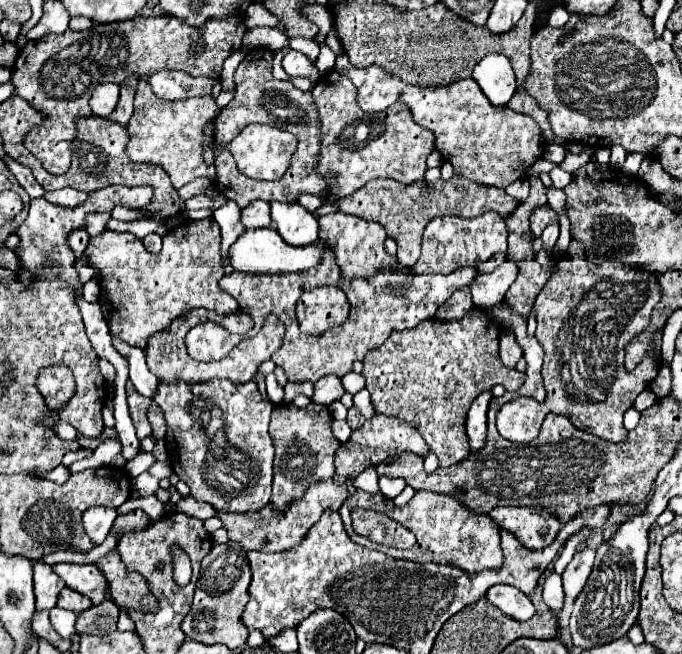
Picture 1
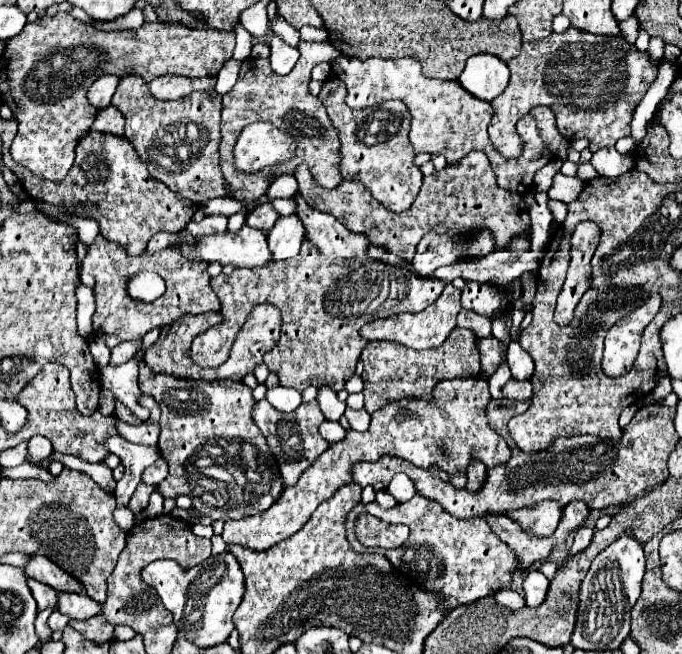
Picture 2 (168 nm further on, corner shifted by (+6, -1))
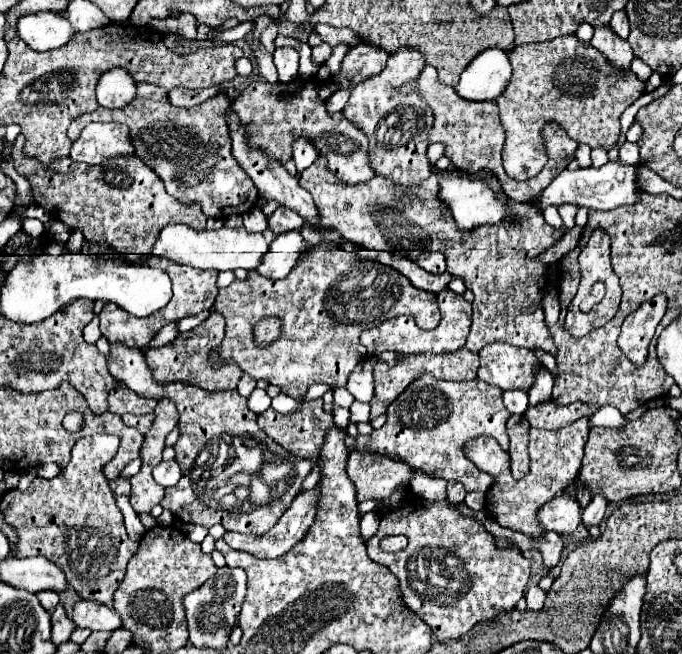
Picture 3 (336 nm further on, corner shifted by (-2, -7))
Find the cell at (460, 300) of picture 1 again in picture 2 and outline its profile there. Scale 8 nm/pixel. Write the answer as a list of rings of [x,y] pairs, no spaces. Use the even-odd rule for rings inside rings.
[[[447,284],[441,296],[423,312],[419,313],[401,313],[381,320],[373,320],[361,328],[361,334],[369,340],[393,340],[403,346],[409,346],[413,350],[425,350],[431,346],[439,346],[449,332],[455,328],[457,314],[461,310],[461,290],[457,290],[453,284]]]

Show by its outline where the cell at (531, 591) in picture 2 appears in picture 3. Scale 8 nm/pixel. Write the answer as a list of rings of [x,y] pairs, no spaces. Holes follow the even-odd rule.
[[[529,586],[525,592],[525,600],[527,600],[527,610],[539,610],[545,602],[545,592],[539,586]]]

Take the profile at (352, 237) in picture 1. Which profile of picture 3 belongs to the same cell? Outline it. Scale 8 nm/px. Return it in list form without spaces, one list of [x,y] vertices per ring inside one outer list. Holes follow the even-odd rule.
[[[229,108],[229,112],[227,112],[227,124],[229,124],[229,136],[231,136],[231,152],[233,152],[233,156],[239,160],[239,166],[241,166],[241,168],[251,176],[251,180],[255,182],[259,194],[261,194],[265,200],[277,200],[281,206],[287,206],[287,208],[299,212],[307,224],[311,224],[311,226],[315,226],[315,228],[323,228],[323,226],[319,224],[317,208],[315,208],[309,192],[305,192],[305,190],[299,186],[297,178],[291,176],[291,174],[285,170],[283,164],[277,164],[277,160],[273,160],[271,156],[265,156],[265,152],[257,152],[257,148],[253,150],[253,148],[249,148],[249,144],[245,144],[245,136],[247,136],[245,126],[241,124],[241,120],[237,120],[237,114],[235,114],[231,108]]]

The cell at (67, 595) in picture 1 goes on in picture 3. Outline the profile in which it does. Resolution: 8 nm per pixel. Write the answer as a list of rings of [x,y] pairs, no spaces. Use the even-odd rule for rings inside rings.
[[[79,600],[73,610],[73,622],[79,628],[89,628],[89,630],[117,630],[121,628],[121,616],[105,604],[97,602],[87,602]]]

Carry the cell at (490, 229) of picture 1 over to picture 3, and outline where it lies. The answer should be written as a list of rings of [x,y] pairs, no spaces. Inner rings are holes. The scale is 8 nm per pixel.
[[[423,252],[415,262],[431,274],[443,274],[445,272],[445,256],[441,252]]]

